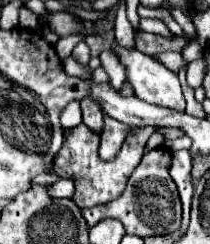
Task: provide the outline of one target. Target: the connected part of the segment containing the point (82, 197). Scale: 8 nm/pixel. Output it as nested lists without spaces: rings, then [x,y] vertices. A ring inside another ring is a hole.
[[[79,124],[77,128],[71,128],[71,130],[65,130],[65,142],[61,146],[61,150],[57,152],[57,156],[53,158],[53,166],[51,166],[51,174],[57,174],[61,178],[69,178],[75,182],[75,194],[71,196],[71,200],[79,206],[79,208],[91,208],[91,206],[97,206],[97,204],[103,204],[103,202],[109,202],[109,200],[115,200],[125,184],[127,184],[127,178],[131,176],[131,172],[137,168],[137,164],[141,162],[141,156],[143,156],[143,148],[147,144],[147,140],[151,138],[151,134],[155,132],[161,132],[165,138],[169,140],[175,140],[181,136],[181,132],[177,128],[163,128],[163,130],[157,130],[157,128],[135,128],[135,130],[129,130],[127,132],[127,138],[119,150],[119,156],[117,160],[111,160],[111,162],[105,162],[99,158],[99,134],[89,130],[85,124]]]

